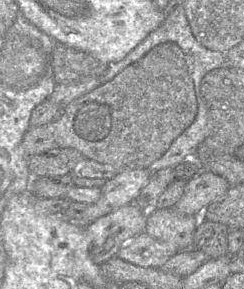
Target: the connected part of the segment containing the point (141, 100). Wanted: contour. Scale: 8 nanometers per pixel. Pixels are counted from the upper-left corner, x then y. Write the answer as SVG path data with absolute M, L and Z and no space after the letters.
M168 42L150 50L141 60L125 68L111 81L72 101L57 121L30 127L23 138L22 148L27 157L55 149L71 148L86 159L111 166L118 172L127 169L147 169L192 125L197 113L198 99L194 83L188 74L188 63L179 46Z

